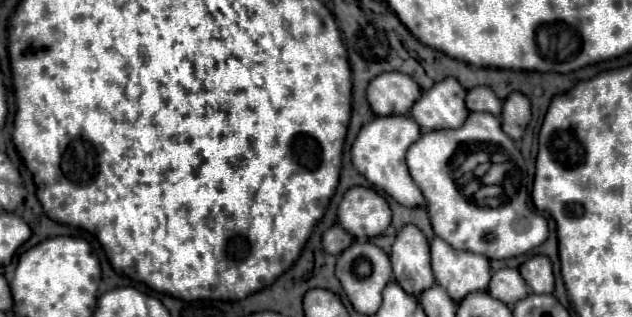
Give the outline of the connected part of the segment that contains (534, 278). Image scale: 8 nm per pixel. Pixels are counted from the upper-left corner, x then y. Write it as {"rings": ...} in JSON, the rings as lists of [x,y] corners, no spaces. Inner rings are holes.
{"rings":[[[533,255],[521,267],[521,277],[527,281],[533,293],[553,293],[553,269],[547,255]]]}

